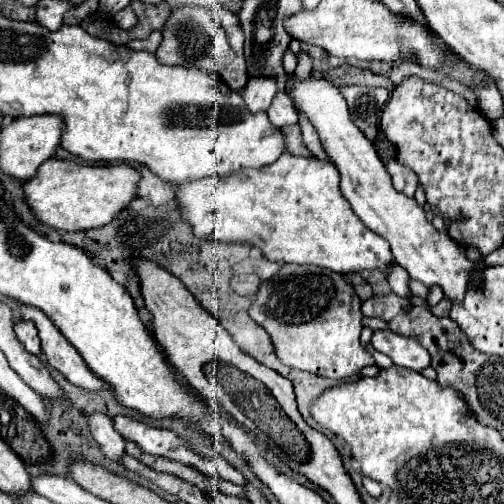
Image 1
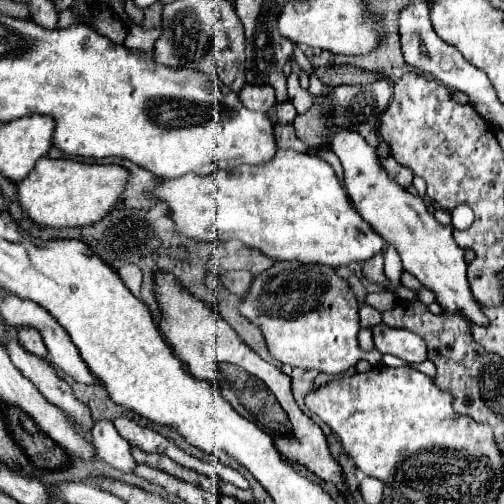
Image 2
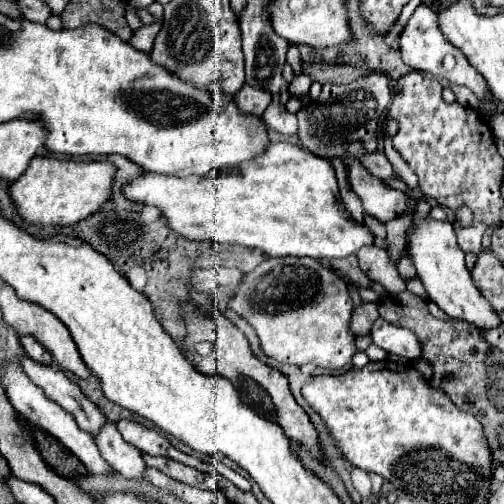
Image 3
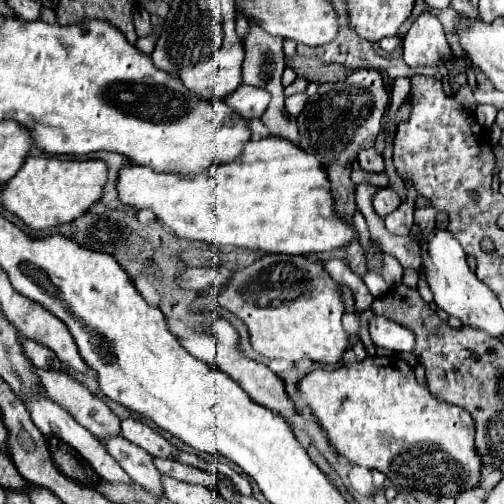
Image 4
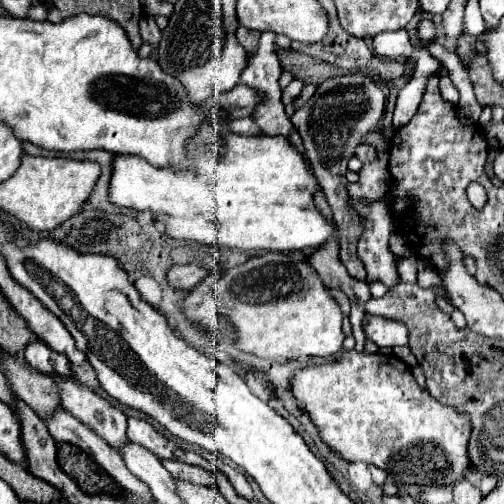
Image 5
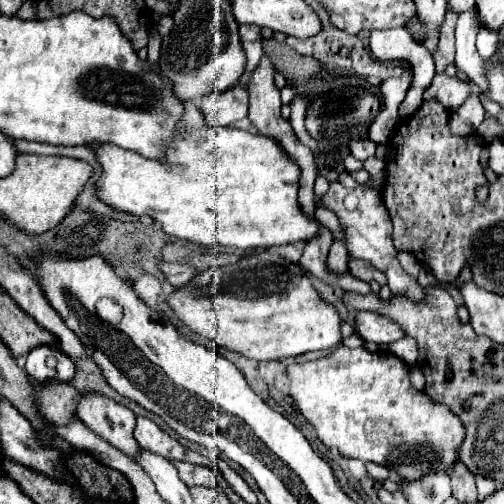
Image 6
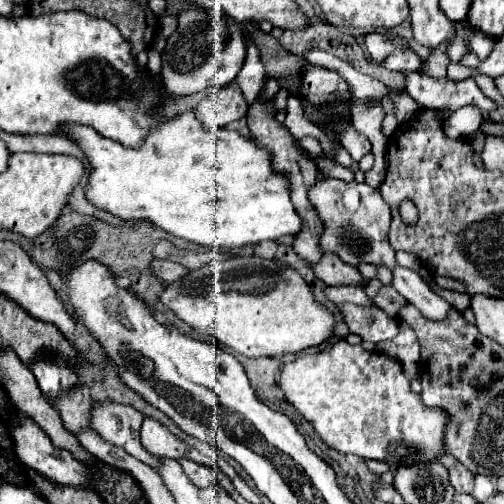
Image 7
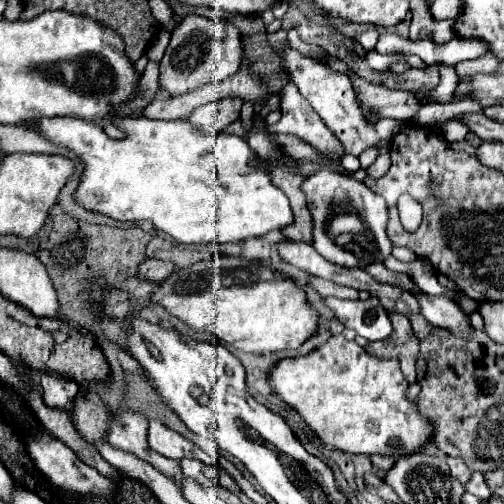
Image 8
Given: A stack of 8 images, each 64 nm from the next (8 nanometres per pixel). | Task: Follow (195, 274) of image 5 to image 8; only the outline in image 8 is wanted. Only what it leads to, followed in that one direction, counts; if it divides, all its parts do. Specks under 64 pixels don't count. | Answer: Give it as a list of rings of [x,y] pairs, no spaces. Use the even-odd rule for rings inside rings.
[[[148,258],[146,262],[142,262],[140,270],[138,270],[138,276],[140,278],[146,278],[146,280],[152,280],[152,282],[162,282],[164,278],[170,276],[170,272],[178,270],[172,262],[164,262],[164,260],[154,260],[154,258]]]

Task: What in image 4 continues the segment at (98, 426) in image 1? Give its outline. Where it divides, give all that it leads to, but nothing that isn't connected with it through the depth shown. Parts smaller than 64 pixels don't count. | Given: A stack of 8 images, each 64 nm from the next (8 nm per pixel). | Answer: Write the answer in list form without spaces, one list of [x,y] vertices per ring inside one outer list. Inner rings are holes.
[[[110,436],[108,440],[104,440],[104,448],[120,464],[120,468],[124,468],[132,482],[148,488],[154,496],[164,494],[160,488],[160,472],[154,468],[152,456],[146,450],[122,436]]]

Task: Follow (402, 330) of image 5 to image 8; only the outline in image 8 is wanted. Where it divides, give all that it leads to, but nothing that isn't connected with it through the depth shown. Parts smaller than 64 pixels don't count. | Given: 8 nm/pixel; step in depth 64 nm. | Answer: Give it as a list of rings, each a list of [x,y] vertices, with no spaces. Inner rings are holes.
[[[376,296],[368,300],[338,300],[338,298],[324,298],[326,306],[330,306],[336,318],[346,326],[356,330],[358,336],[366,338],[368,342],[384,340],[392,334],[392,324],[388,312],[380,306]]]

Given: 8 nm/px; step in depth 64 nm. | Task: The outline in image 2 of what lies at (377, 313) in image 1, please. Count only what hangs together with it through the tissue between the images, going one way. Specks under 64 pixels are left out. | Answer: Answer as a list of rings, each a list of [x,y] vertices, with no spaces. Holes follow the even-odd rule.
[[[384,290],[384,292],[374,292],[370,296],[366,296],[366,304],[376,308],[380,314],[392,310],[396,306],[396,294],[390,292],[390,290]]]

